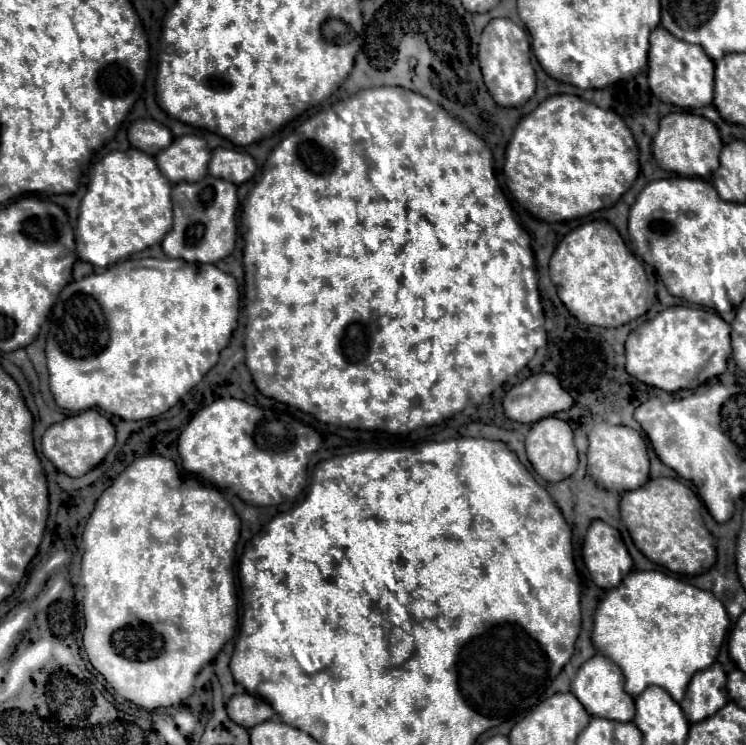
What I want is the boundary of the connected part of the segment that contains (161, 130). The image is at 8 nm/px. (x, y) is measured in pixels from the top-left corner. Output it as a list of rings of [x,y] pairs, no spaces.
[[[153,119],[135,121],[129,127],[127,135],[129,135],[131,147],[141,149],[143,153],[149,153],[149,155],[157,155],[161,149],[169,147],[173,141],[171,131]]]

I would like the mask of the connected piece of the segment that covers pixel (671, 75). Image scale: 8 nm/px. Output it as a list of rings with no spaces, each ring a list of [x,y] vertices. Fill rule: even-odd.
[[[657,27],[651,33],[651,49],[649,49],[649,87],[653,95],[657,95],[663,103],[671,103],[677,107],[701,109],[711,105],[713,101],[713,61],[705,55],[699,45],[685,43],[673,37],[667,29]]]

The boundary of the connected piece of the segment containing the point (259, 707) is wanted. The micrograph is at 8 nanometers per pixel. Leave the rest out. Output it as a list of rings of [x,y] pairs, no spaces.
[[[241,693],[241,695],[233,695],[227,701],[227,715],[233,723],[251,729],[261,721],[269,721],[273,717],[273,709],[263,699],[253,697],[249,693]]]

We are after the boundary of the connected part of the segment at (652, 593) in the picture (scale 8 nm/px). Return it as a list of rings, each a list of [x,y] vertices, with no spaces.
[[[631,571],[617,589],[607,591],[593,617],[593,645],[609,657],[625,675],[625,691],[631,697],[643,693],[649,685],[665,689],[675,701],[685,695],[689,677],[715,663],[719,647],[729,629],[729,617],[723,603],[707,591],[699,591],[663,571]]]

